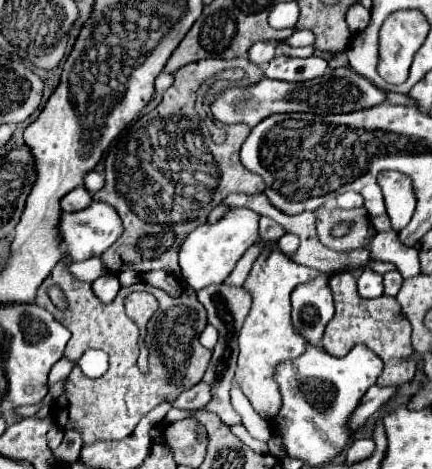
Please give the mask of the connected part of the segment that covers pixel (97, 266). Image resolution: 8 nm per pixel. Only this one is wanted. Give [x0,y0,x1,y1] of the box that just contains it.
[69,256,107,282]

